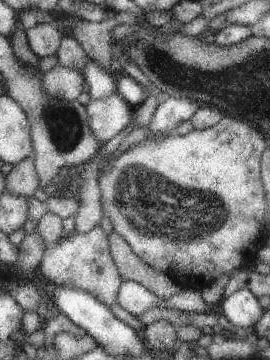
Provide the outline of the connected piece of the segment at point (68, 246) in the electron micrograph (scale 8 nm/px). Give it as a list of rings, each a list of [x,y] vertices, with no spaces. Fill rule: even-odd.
[[[99,224],[84,234],[72,232],[52,245],[46,251],[41,270],[53,283],[87,291],[109,307],[117,300],[123,281],[111,256],[107,234]]]

